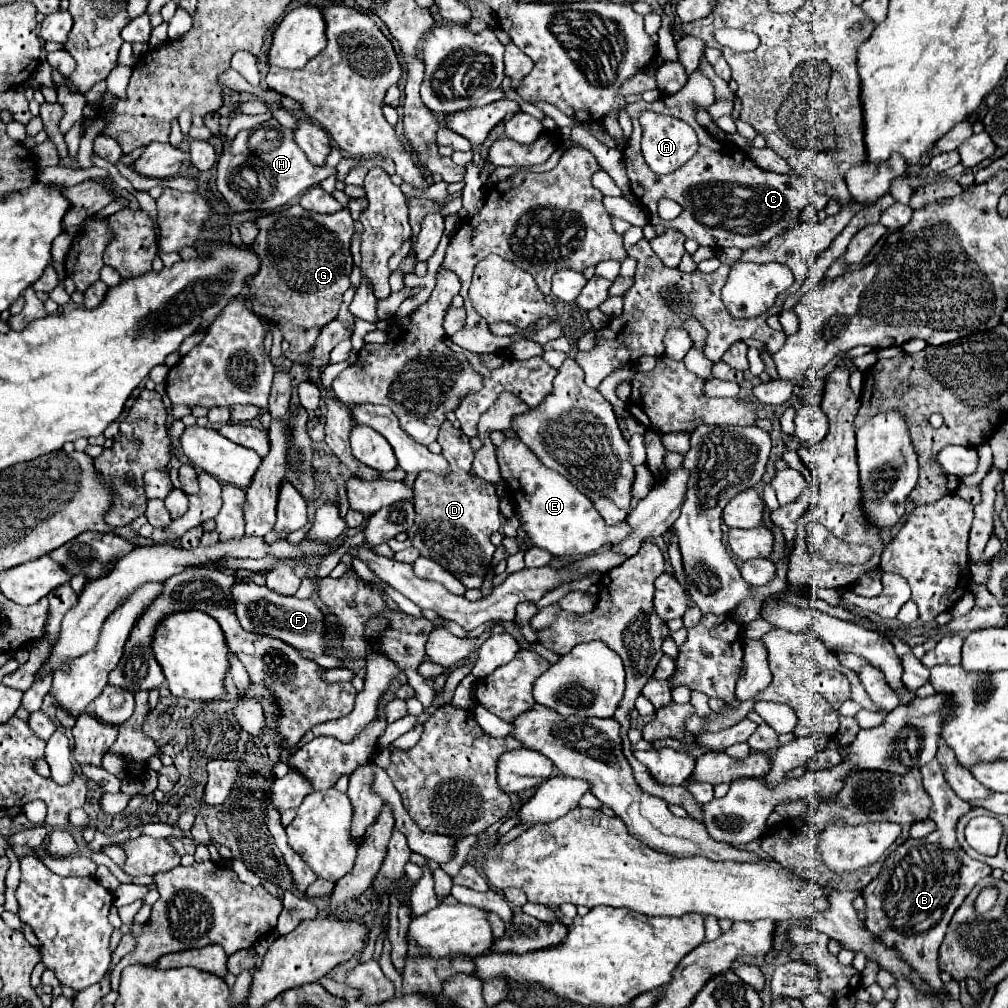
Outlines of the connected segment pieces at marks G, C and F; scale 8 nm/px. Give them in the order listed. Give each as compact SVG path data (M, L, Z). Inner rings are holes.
M293 204L287 210L257 218L257 226L259 236L253 248L261 258L261 270L249 282L253 312L281 330L291 352L309 352L321 328L337 318L343 294L351 286L351 236L355 226L349 208L335 214L317 214ZM299 308L303 312L301 318L297 314ZM299 320L301 328L297 328Z
M697 68L683 90L677 92L675 96L659 98L655 102L639 100L639 102L627 104L625 110L633 122L633 134L627 140L627 146L623 150L629 184L635 198L649 210L649 222L653 226L663 224L665 228L675 228L683 236L693 238L701 246L709 246L709 248L715 248L715 246L717 248L735 246L741 250L763 248L771 238L799 224L799 214L809 202L805 198L805 190L801 190L801 184L799 184L801 180L797 176L783 176L783 174L761 170L747 154L743 156L743 152L735 144L731 142L723 144L713 140L707 134L707 130L697 124L695 105L707 109L715 100L715 88L711 80ZM641 110L667 114L695 128L699 138L697 154L689 162L685 162L679 170L667 176L655 174L645 164L641 154L641 126L639 126ZM659 198L673 198L677 204L681 204L683 212L679 214L679 218L669 222L661 220L657 214Z
M233 582L231 596L235 602L237 620L245 630L257 632L257 634L267 634L271 638L279 638L293 648L311 650L315 654L325 652L323 644L327 640L327 632L323 626L323 614L311 600L281 596L281 594L267 590L267 586L257 586L253 582Z

